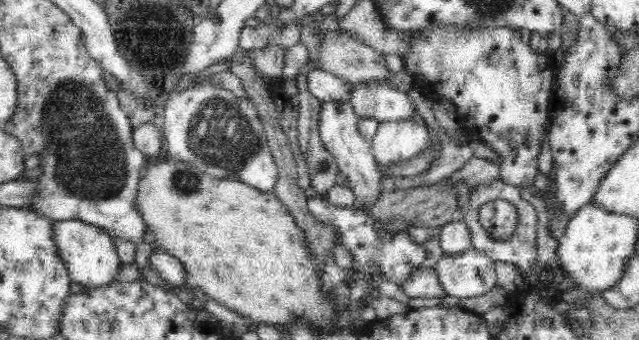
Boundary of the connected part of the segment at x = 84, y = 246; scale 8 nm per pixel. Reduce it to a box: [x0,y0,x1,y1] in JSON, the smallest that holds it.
[54,221,122,288]

